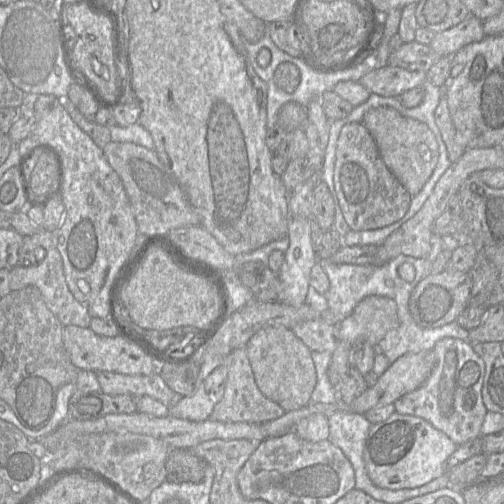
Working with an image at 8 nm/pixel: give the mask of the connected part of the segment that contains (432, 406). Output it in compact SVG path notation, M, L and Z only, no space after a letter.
M458 338L439 340L433 351L437 362L428 379L416 390L397 399L393 405L399 414L428 421L459 446L481 437L481 426L488 412L482 399L485 363L470 342Z

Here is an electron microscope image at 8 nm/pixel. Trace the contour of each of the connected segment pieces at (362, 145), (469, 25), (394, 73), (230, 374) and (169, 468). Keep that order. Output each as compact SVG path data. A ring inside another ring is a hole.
M361 122L345 124L339 133L333 175L340 209L353 231L389 226L406 214L411 195L388 170L380 157L375 140Z
M469 16L458 25L436 33L429 46L442 56L454 55L464 46L486 37L482 23L481 19Z
M387 65L368 72L359 82L371 93L399 97L410 89L422 86L427 79L428 73L424 71Z
M237 348L226 356L227 379L222 399L215 405L210 419L221 422L264 423L282 417L286 412L268 399L256 385L246 348Z
M171 449L166 461L166 480L172 483L199 483L205 476L207 465L191 449Z

